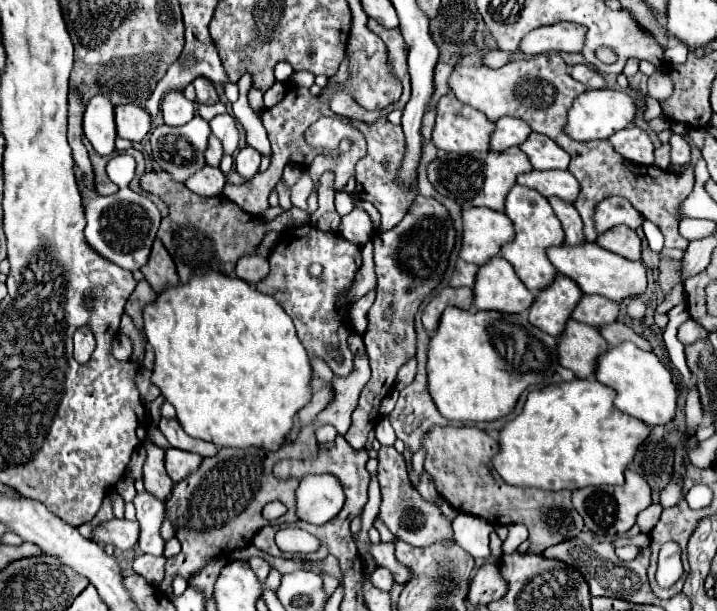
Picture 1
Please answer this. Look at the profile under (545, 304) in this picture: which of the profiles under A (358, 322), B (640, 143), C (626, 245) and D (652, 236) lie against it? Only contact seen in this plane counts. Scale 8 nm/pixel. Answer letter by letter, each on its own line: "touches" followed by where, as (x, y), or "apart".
A: apart
B: apart
C: apart
D: apart

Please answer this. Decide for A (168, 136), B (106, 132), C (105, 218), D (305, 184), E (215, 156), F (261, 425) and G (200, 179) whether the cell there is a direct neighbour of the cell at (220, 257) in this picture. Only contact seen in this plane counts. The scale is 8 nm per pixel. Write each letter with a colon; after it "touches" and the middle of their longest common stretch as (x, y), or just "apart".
A: touches (170, 176)
B: apart
C: touches (158, 227)
D: touches (298, 207)
E: apart
F: touches (208, 273)
G: touches (200, 194)

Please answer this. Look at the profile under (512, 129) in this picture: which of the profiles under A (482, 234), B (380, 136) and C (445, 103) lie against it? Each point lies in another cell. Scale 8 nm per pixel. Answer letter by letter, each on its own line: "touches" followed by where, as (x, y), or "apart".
A: apart
B: apart
C: touches (491, 135)

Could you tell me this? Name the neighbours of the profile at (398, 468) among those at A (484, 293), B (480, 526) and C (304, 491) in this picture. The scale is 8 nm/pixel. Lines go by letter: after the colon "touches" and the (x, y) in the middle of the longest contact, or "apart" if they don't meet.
A: apart
B: touches (452, 531)
C: apart

